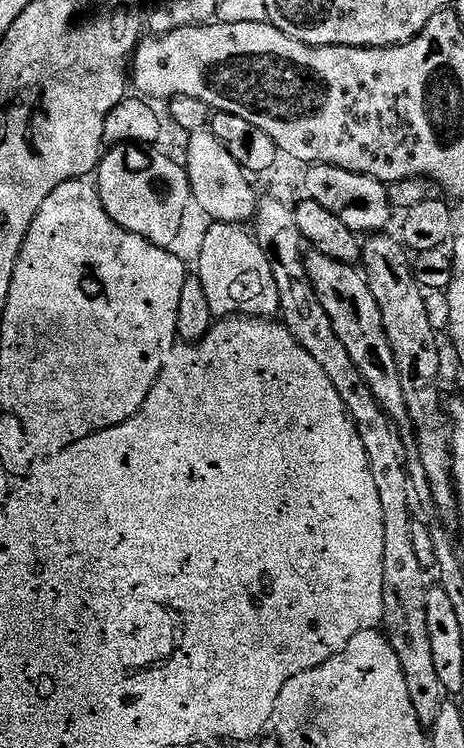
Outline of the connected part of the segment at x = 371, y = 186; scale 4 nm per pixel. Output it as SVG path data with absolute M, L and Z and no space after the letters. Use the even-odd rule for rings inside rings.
M329 164L311 165L307 175L307 197L324 206L346 223L357 234L374 234L383 231L390 220L388 189L373 176L359 175Z

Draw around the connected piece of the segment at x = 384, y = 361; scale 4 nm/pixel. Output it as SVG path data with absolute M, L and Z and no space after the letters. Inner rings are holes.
M315 250L305 255L304 265L310 286L314 286L314 294L318 294L318 302L322 302L322 310L326 310L330 317L330 326L334 326L334 334L338 334L342 346L346 346L346 354L350 354L354 366L358 366L358 374L366 378L366 386L370 386L370 394L374 394L378 406L382 406L400 433L400 446L404 463L408 466L411 495L416 498L421 496L424 502L431 501L430 478L422 466L410 410L406 410L402 378L398 378L398 362L394 362L394 350L390 350L390 338L386 338L386 326L382 326L382 310L378 310L378 302L370 290L368 279L359 267L326 258L326 254Z

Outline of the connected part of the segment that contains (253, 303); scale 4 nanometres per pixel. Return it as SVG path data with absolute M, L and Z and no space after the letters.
M216 221L210 224L196 263L196 275L202 282L215 317L245 315L270 318L279 313L278 284L274 281L270 262L255 237L239 224Z

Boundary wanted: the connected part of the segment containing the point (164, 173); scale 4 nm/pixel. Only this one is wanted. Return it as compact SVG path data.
M134 144L109 147L100 157L94 172L94 183L102 206L122 230L146 238L154 246L168 248L178 235L186 206L193 203L188 169L163 154L151 156L151 151Z

